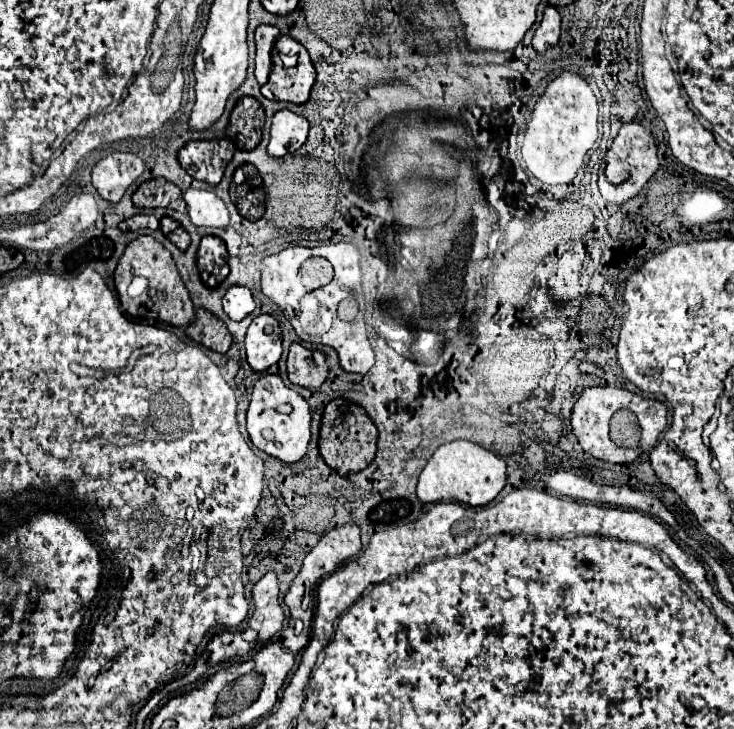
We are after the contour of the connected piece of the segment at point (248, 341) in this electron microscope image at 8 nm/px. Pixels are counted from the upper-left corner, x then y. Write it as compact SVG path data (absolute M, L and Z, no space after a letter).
M259 315L245 337L247 363L255 373L265 373L281 357L281 329L271 315Z

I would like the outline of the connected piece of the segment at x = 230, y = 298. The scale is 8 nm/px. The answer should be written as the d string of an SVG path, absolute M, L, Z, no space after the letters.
M233 285L227 289L227 293L223 297L223 311L229 315L229 319L241 321L253 309L255 309L255 301L253 301L253 295L247 287Z

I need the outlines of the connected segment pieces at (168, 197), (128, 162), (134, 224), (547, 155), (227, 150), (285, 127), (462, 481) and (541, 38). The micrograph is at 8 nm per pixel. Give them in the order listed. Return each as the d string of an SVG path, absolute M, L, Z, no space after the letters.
M151 179L139 185L139 189L133 193L135 207L169 207L179 213L185 213L185 201L183 193L177 185L171 185L165 179Z
M113 153L101 159L91 173L91 183L99 197L109 203L119 203L127 187L143 173L143 161L133 153Z
M135 215L119 223L121 231L137 231L137 229L159 229L159 221L153 215Z
M571 71L557 75L539 97L533 119L523 133L521 157L535 179L547 185L569 183L597 141L597 99L589 83Z
M229 139L189 141L179 151L179 163L191 177L205 181L209 185L217 185L233 153L235 145Z
M289 109L277 111L271 125L271 141L269 141L269 155L283 157L287 153L297 151L309 133L309 121L301 115L291 113Z
M451 441L441 445L419 475L417 495L423 503L459 501L465 505L491 503L507 483L507 463L489 449L471 441Z
M549 5L543 11L543 21L533 35L533 49L535 51L547 51L547 49L555 47L559 41L559 33L561 33L561 15L555 7Z

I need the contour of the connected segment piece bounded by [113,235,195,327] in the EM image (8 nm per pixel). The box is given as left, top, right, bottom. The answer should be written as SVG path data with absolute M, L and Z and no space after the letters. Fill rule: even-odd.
M141 235L137 237L135 241L131 241L115 269L115 287L117 287L117 293L119 293L119 301L121 301L121 307L125 309L127 315L131 317L137 317L137 309L139 307L145 307L145 309L151 309L163 323L167 325L173 325L173 327L185 327L193 321L195 317L195 307L189 299L189 291L185 289L179 273L177 273L177 267L173 263L173 257L171 253L159 243L155 241L153 237L149 235ZM135 275L141 275L141 277L147 277L149 279L149 285L151 289L155 289L157 293L163 293L163 295L151 295L151 301L143 301L143 297L135 297L131 299L127 295L127 287L131 283L131 279Z

